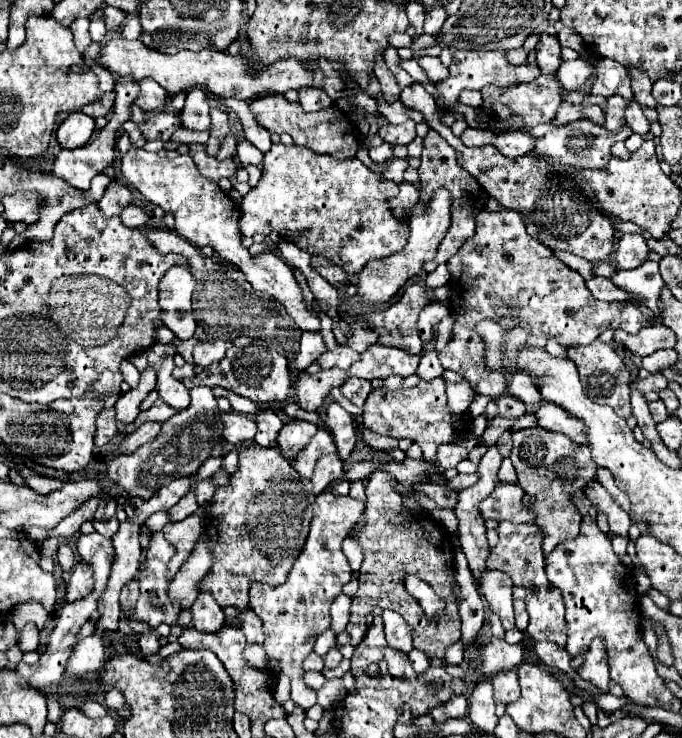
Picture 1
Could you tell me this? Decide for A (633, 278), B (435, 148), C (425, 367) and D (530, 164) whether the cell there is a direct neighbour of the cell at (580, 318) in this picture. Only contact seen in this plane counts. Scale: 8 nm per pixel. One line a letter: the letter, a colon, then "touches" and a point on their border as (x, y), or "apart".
A: touches (647, 306)
B: touches (468, 237)
C: touches (439, 361)
D: touches (527, 230)

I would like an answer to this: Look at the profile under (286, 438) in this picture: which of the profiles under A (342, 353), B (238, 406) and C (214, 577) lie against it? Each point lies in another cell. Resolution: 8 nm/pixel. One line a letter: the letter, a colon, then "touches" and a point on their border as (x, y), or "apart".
A: apart
B: apart
C: touches (282, 453)

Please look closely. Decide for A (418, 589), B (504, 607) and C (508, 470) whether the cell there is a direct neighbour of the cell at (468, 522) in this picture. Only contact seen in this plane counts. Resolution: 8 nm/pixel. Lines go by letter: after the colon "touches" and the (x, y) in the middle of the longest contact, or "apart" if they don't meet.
A: apart
B: touches (480, 576)
C: touches (498, 469)

